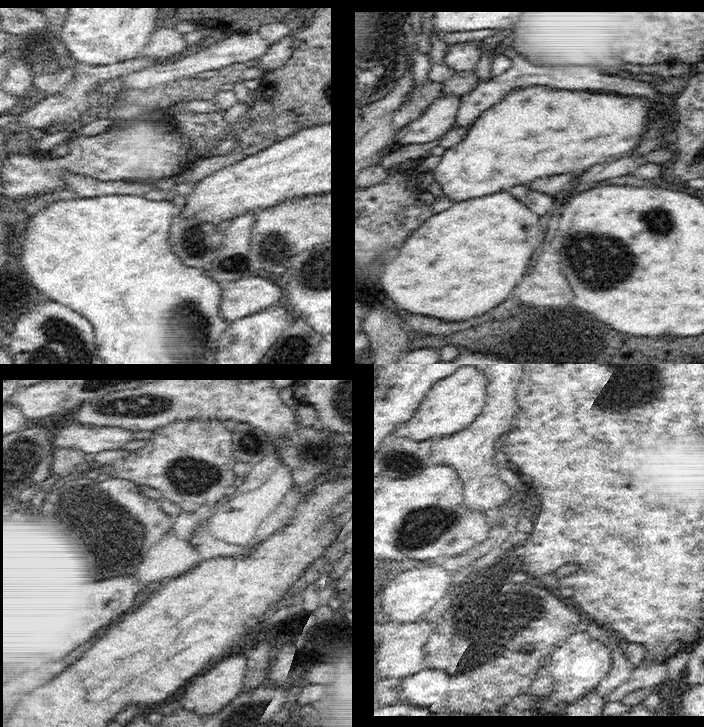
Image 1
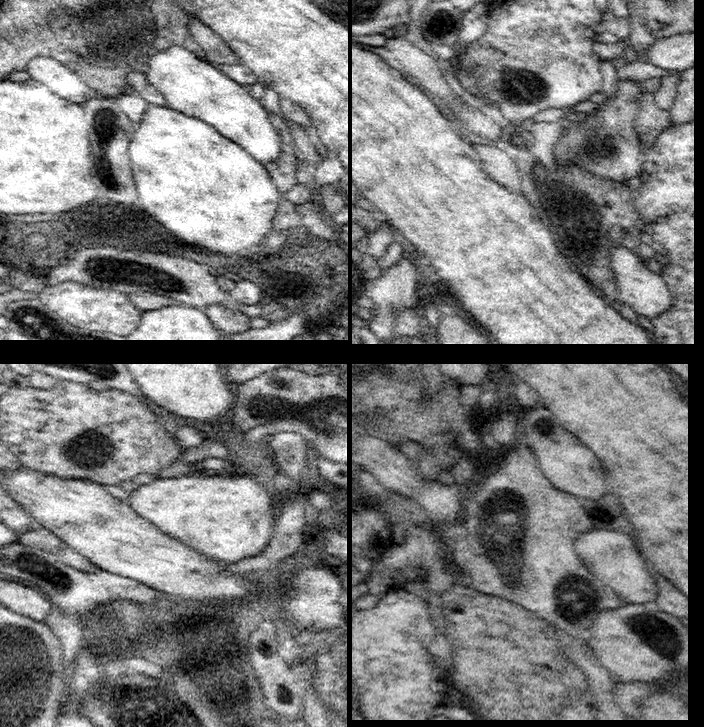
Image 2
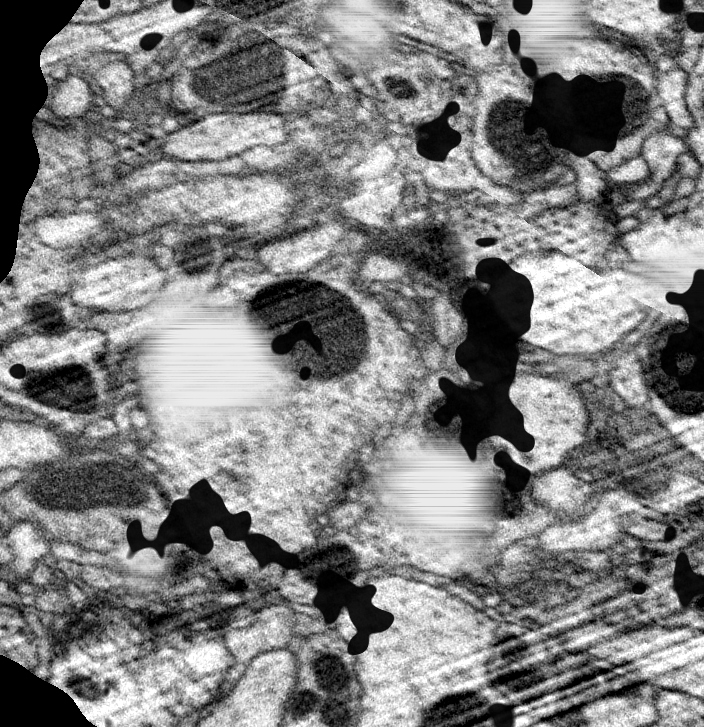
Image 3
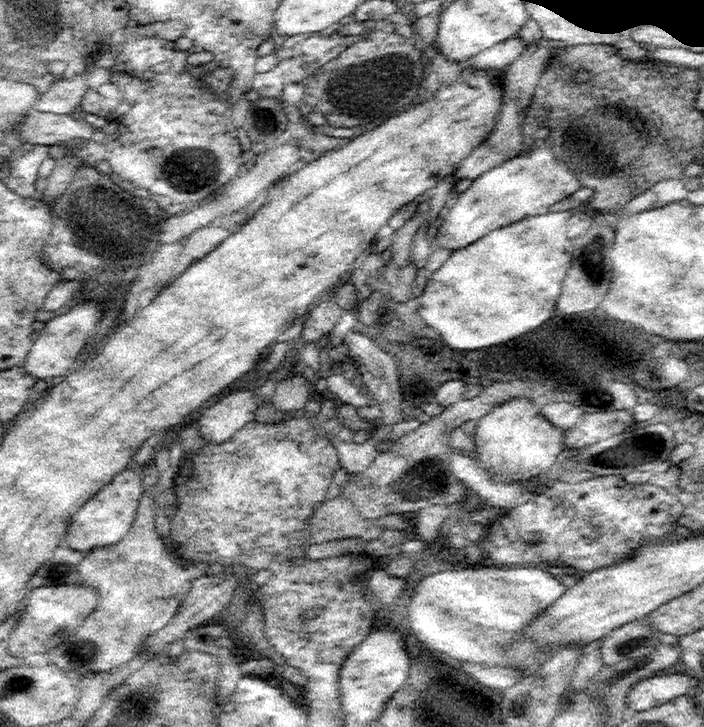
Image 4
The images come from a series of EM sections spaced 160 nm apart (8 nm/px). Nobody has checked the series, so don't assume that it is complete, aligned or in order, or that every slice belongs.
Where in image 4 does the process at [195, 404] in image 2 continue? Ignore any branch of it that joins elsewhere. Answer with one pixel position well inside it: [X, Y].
[513, 443]

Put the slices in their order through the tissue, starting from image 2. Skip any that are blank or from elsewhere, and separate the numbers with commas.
2, 4, 1, 3

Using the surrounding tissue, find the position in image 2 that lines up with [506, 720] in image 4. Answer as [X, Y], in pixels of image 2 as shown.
[158, 629]

